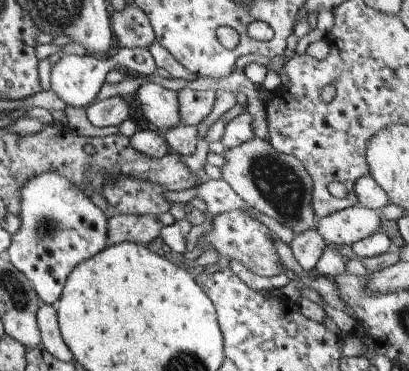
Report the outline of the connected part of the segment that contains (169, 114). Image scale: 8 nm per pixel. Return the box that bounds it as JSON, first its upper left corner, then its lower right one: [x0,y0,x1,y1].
[134,82,181,132]

